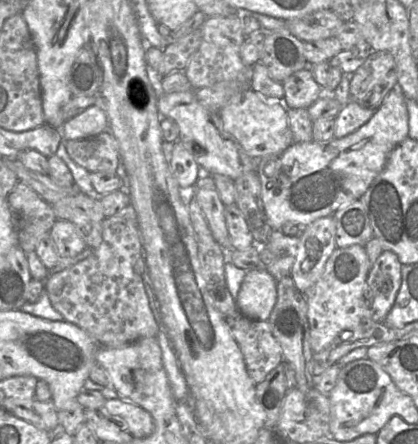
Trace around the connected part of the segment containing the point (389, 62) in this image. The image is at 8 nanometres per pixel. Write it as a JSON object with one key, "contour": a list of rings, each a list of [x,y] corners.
{"contour":[[[370,51],[365,62],[351,76],[350,100],[363,107],[377,107],[397,86],[397,65],[393,55],[388,51]]]}

